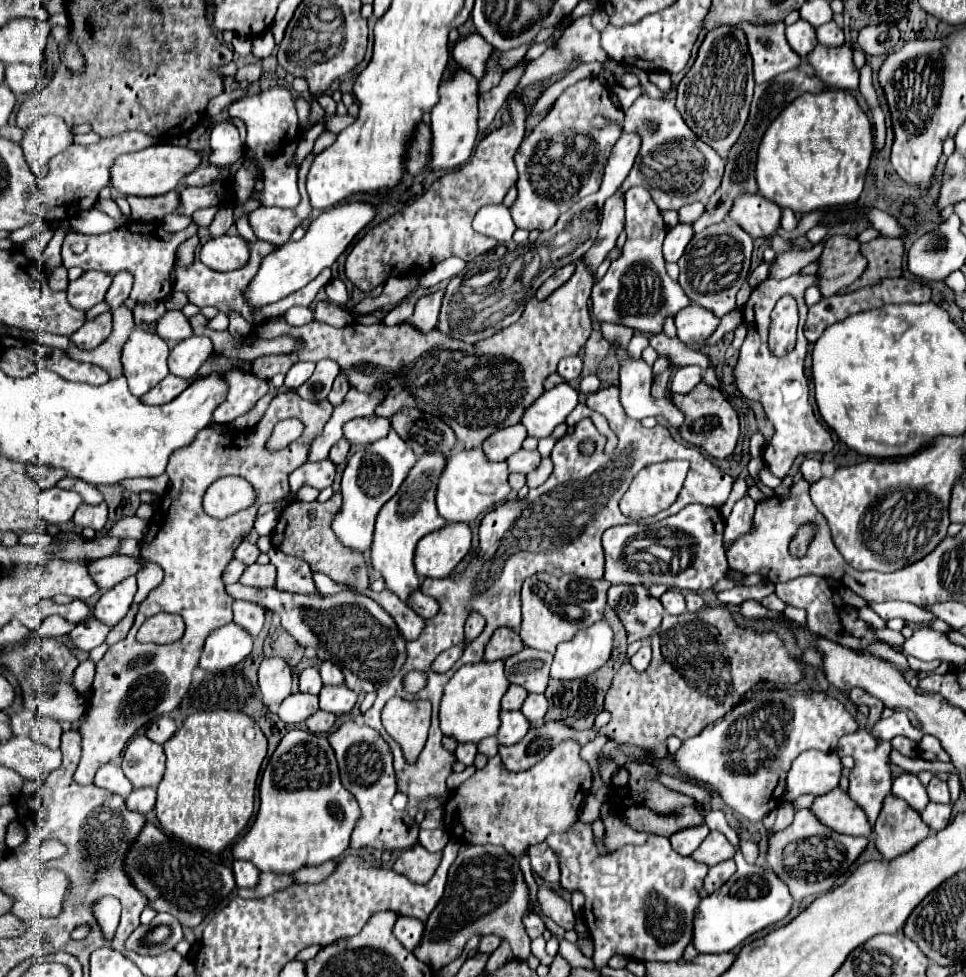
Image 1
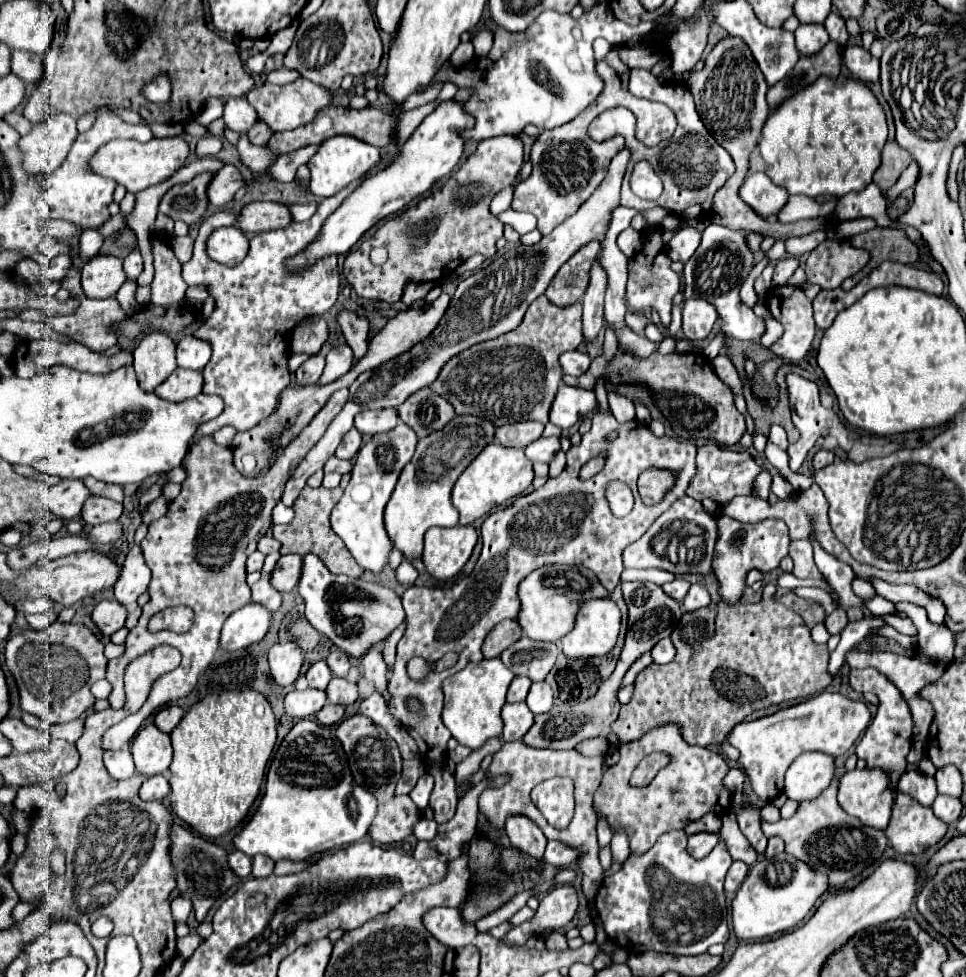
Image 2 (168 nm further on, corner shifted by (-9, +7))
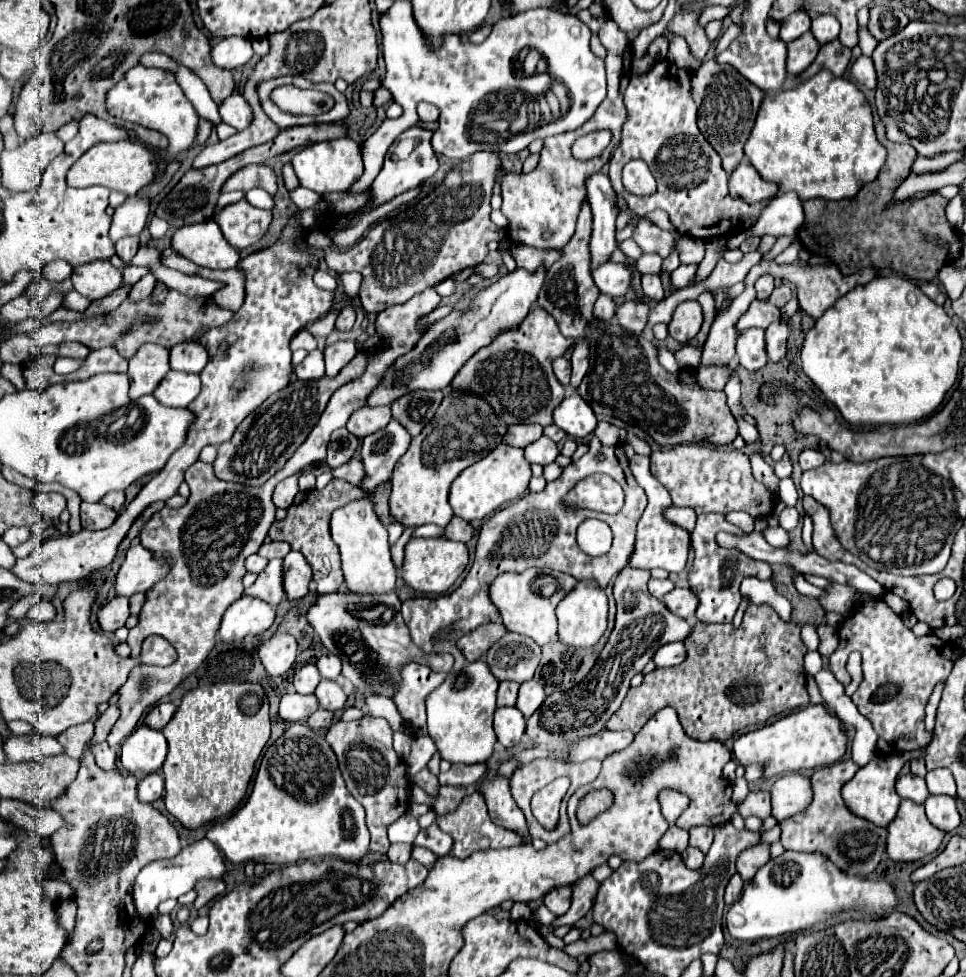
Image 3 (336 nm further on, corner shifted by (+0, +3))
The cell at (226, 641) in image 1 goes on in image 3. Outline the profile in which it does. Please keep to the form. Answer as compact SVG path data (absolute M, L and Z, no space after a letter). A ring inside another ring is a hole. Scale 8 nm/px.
M243 595L235 603L229 605L225 617L219 627L219 637L223 641L241 641L245 635L261 635L275 621L275 607L251 597Z

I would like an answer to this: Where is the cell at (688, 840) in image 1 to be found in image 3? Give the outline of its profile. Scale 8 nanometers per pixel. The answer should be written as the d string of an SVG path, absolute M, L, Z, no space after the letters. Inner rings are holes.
M687 847L681 853L681 857L683 857L683 863L687 869L699 869L703 865L703 859L705 859L705 855L699 849L691 849L691 847Z

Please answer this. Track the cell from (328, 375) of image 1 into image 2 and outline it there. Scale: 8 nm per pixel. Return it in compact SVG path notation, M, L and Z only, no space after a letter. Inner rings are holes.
M348 345L334 347L326 355L326 367L324 367L324 373L318 383L328 385L328 383L336 381L338 377L342 377L344 373L348 373L350 367L352 367L352 349L348 349Z

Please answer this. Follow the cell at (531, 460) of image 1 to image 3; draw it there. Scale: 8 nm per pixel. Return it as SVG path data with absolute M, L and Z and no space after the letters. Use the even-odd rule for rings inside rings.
M541 437L537 439L535 443L527 445L525 447L525 455L527 455L527 461L529 463L539 463L539 465L549 465L557 459L559 455L559 449L557 449L557 443L551 441L549 437Z

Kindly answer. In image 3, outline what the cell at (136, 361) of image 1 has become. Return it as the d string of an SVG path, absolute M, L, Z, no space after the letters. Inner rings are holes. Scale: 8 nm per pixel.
M145 343L139 347L139 351L129 359L129 397L131 399L139 399L141 395L149 395L155 391L155 387L161 383L161 379L167 375L169 371L169 351L157 343Z

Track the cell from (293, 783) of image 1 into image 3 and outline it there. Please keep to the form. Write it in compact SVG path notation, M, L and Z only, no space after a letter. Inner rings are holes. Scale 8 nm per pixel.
M303 723L291 725L263 755L259 771L255 775L253 791L229 819L217 821L209 827L207 839L223 851L231 863L275 863L291 865L311 857L339 857L343 861L361 863L369 851L369 829L365 825L365 809L351 797L337 767L337 757L327 745L323 733L309 729Z

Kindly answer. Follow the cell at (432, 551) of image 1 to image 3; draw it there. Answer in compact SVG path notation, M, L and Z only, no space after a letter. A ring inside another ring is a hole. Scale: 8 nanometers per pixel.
M413 537L405 545L405 559L403 559L403 567L401 567L401 577L415 591L439 595L439 593L449 591L449 587L465 571L467 561L469 561L469 555L467 555L465 543L447 541L447 539L417 539L417 537Z

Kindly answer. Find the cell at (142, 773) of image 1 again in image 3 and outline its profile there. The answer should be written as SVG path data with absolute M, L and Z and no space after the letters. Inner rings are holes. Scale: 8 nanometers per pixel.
M141 725L129 735L129 739L125 739L121 749L121 765L129 773L137 769L153 773L161 769L165 755L167 755L165 735L147 725Z

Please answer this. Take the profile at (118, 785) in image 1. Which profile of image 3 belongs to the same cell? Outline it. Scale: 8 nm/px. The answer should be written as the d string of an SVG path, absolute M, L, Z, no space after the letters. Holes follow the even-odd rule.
M107 741L95 743L89 749L91 749L91 753L93 753L93 757L95 757L99 767L103 767L103 769L113 769L115 767L115 759L117 757L115 757L115 751L107 745Z

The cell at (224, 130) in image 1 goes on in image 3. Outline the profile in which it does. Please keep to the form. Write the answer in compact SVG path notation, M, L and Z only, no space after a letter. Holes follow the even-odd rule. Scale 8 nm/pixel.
M233 93L231 97L227 97L221 105L219 105L219 115L221 119L235 127L237 131L245 129L251 125L253 121L253 111L251 111L251 105L245 101L245 97L241 93Z

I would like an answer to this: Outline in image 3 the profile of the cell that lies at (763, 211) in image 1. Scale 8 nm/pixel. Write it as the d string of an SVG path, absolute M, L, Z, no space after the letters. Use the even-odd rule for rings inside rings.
M747 157L729 175L729 195L733 199L743 199L747 203L755 203L755 201L775 197L777 193L779 193L777 185L771 181L765 181L753 169L753 165Z

